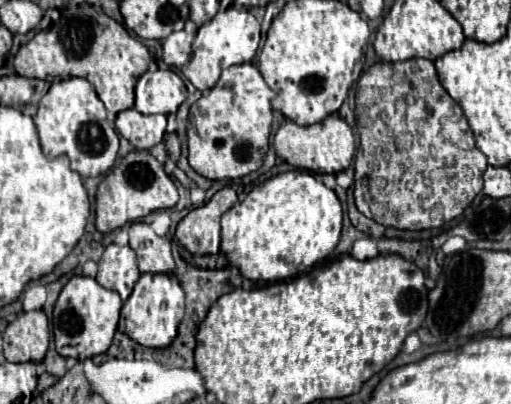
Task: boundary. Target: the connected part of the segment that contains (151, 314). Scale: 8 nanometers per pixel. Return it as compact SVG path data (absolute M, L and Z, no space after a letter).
M142 274L136 282L132 294L122 306L126 334L148 348L166 348L178 330L178 324L184 318L184 290L174 274Z

